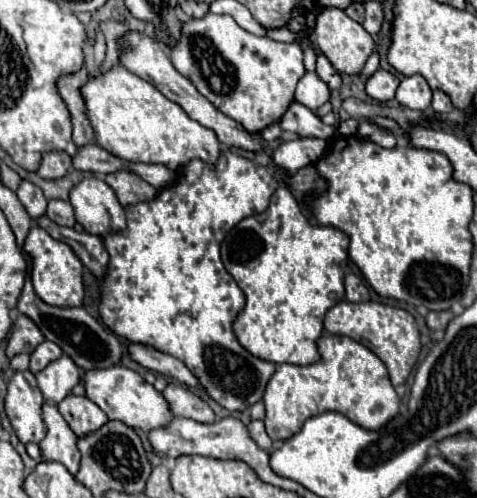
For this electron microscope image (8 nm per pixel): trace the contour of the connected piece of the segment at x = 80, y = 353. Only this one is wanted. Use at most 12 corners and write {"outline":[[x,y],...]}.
{"outline":[[31,258],[17,310],[81,372],[119,366],[121,340],[83,308],[45,304]]}

